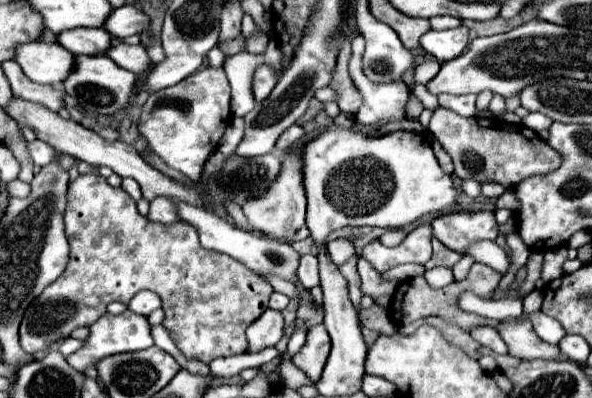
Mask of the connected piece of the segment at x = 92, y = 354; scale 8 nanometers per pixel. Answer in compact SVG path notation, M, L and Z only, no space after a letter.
M125 310L123 314L115 316L115 314L105 314L101 316L93 326L89 326L89 336L83 342L83 348L73 352L71 356L67 356L67 362L75 368L75 370L85 370L89 366L95 366L99 360L103 360L105 356L113 356L113 354L121 354L121 352L135 352L135 350L145 350L153 346L153 338L151 338L151 326L147 322L145 316L139 316L131 310Z

